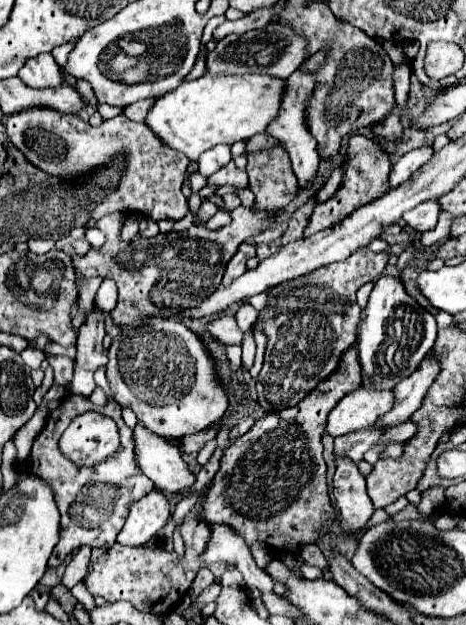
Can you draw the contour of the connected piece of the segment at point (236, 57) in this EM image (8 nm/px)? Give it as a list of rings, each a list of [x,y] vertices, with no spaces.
[[[272,24],[260,30],[250,30],[246,34],[228,34],[216,42],[216,48],[206,54],[206,72],[222,76],[242,76],[248,72],[272,74],[288,78],[304,60],[308,58],[308,38],[294,32],[294,28],[284,24]]]

